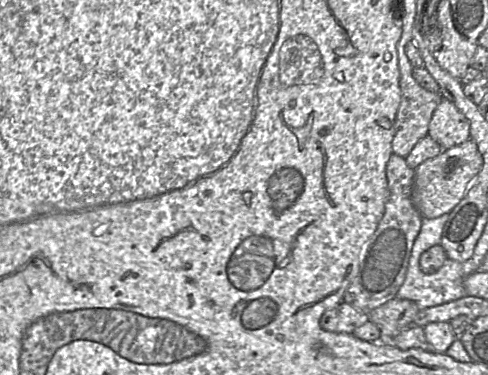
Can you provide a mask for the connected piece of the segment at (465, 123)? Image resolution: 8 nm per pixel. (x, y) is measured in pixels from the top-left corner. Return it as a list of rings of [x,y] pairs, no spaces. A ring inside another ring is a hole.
[[[443,99],[433,112],[428,135],[442,149],[449,149],[470,139],[470,123],[452,102]]]

